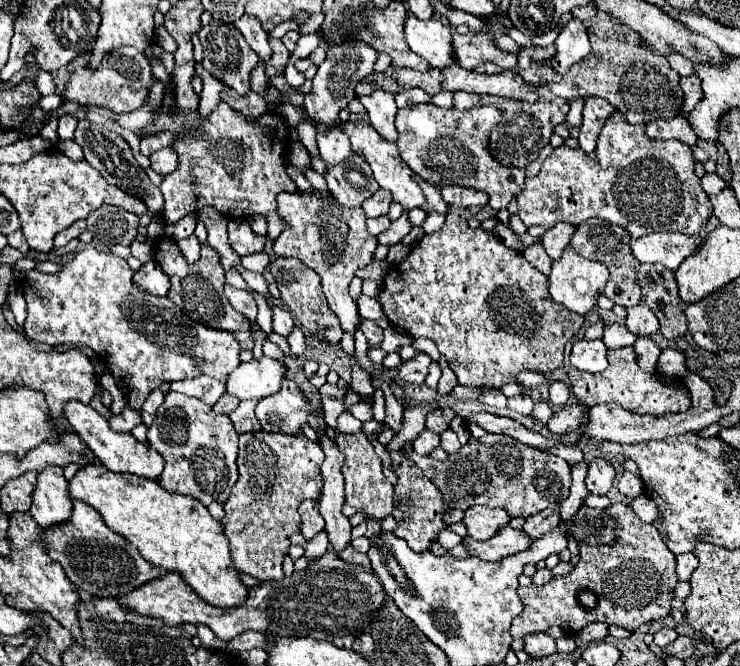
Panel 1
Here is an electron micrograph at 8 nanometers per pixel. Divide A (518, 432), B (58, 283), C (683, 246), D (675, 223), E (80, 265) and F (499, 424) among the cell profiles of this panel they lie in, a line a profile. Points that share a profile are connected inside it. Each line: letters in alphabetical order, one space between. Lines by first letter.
A F
B E
C
D

